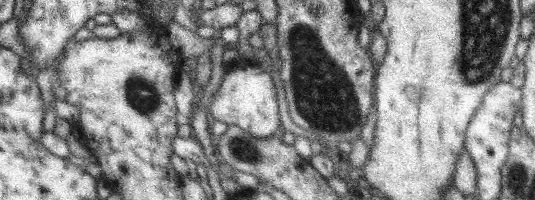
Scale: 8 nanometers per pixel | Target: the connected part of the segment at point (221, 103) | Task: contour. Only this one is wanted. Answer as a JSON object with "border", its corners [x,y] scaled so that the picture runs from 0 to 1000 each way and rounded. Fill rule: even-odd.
{"border":[[[436,325],[430,350],[432,365],[417,390],[391,535],[396,580],[402,600],[443,625],[484,690],[520,675],[525,640],[525,570],[510,380],[503,380],[501,350],[488,330]]]}

